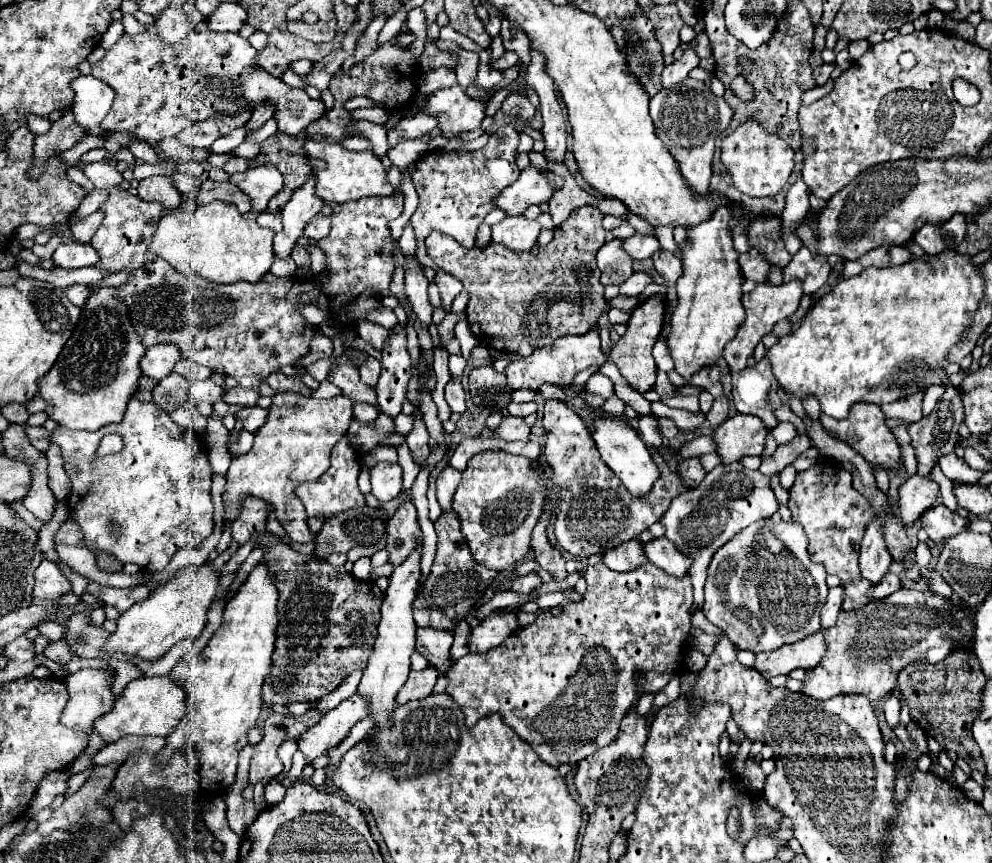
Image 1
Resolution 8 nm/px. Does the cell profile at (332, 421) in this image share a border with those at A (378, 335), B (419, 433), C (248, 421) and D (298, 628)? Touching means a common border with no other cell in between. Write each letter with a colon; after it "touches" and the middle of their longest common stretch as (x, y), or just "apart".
A: apart
B: apart
C: touches (265, 420)
D: touches (243, 501)

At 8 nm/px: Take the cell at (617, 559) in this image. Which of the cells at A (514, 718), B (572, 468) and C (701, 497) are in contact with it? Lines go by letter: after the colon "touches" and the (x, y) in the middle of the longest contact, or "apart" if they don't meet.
A: touches (622, 571)
B: touches (619, 544)
C: apart

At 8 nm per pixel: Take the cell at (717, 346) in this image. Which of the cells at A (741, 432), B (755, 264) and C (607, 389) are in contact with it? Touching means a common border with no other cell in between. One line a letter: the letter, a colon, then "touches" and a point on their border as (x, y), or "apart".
A: apart
B: touches (739, 269)
C: apart

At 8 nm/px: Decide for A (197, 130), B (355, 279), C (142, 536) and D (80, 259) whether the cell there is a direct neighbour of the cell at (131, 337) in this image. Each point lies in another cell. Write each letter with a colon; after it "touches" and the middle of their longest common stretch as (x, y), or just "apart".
A: apart
B: touches (130, 319)
C: touches (100, 427)
D: apart

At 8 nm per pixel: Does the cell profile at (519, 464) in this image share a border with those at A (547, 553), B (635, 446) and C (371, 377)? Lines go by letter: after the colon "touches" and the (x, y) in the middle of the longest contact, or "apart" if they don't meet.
A: touches (535, 526)
B: apart
C: apart

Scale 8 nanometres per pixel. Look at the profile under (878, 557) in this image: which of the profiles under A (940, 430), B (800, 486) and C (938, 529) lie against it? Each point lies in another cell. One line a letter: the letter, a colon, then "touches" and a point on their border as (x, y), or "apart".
A: apart
B: touches (859, 548)
C: apart

